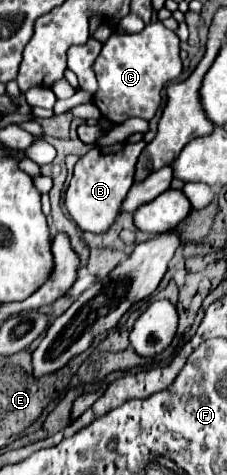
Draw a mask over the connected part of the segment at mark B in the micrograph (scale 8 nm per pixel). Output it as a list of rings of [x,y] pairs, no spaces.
[[[145,141],[119,143],[113,147],[95,145],[77,161],[69,187],[65,191],[65,209],[81,231],[105,233],[111,229],[111,225],[119,217],[119,205],[123,205],[123,197],[127,197],[133,185],[135,163],[145,145]]]

